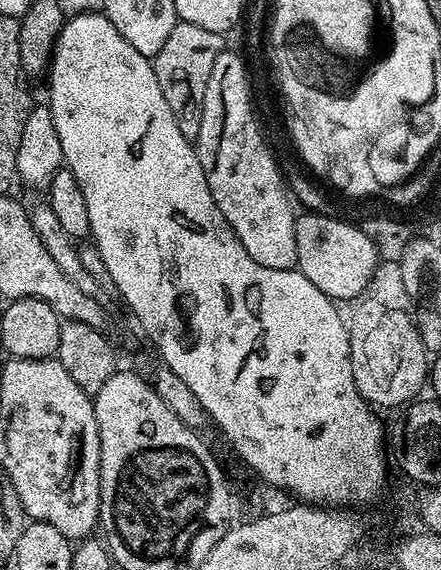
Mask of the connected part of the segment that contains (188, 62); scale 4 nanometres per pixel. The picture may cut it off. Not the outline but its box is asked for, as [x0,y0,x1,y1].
[151,21,223,141]

